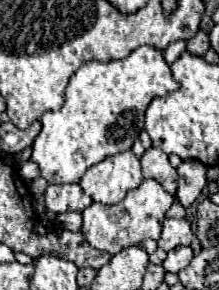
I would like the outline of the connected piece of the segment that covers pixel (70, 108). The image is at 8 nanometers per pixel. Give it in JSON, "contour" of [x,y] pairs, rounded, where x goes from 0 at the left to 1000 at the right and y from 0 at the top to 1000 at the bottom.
{"contour":[[[639,159],[603,186],[548,207],[502,214],[393,214],[374,234],[338,248],[301,297],[301,352],[265,386],[210,386],[192,400],[192,448],[155,476],[146,497],[146,538],[137,552],[174,566],[183,607],[219,621],[219,634],[329,634],[356,628],[384,593],[429,572],[438,559],[466,559],[493,538],[575,524],[603,510],[612,483],[630,476],[639,448],[658,441],[658,386],[676,359],[721,338],[758,331],[795,310],[813,310],[822,290],[785,269],[776,228],[749,214],[749,193],[731,172],[694,159]]]}

